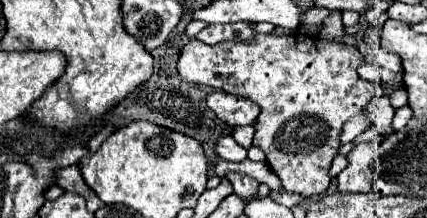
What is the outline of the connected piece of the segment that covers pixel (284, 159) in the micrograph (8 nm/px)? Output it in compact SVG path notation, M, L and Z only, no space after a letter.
M257 33L253 41L221 41L217 45L207 45L191 39L179 59L179 75L189 83L201 83L215 87L225 93L241 95L259 105L261 113L255 127L253 143L263 149L267 165L281 179L281 187L289 193L301 197L313 197L327 191L331 185L331 161L341 147L341 127L353 115L357 115L369 99L375 95L375 85L359 79L357 67L363 63L363 55L355 45L341 45L335 41L325 41L319 37L295 33L295 35L263 35Z

